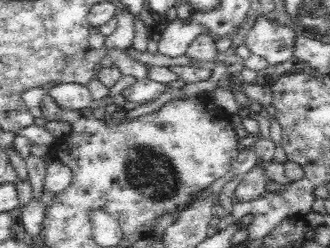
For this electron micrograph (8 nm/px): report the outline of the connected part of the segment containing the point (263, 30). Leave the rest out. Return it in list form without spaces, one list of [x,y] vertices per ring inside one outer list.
[[[259,16],[245,44],[253,56],[261,56],[268,66],[277,66],[294,57],[296,38],[293,30]]]

